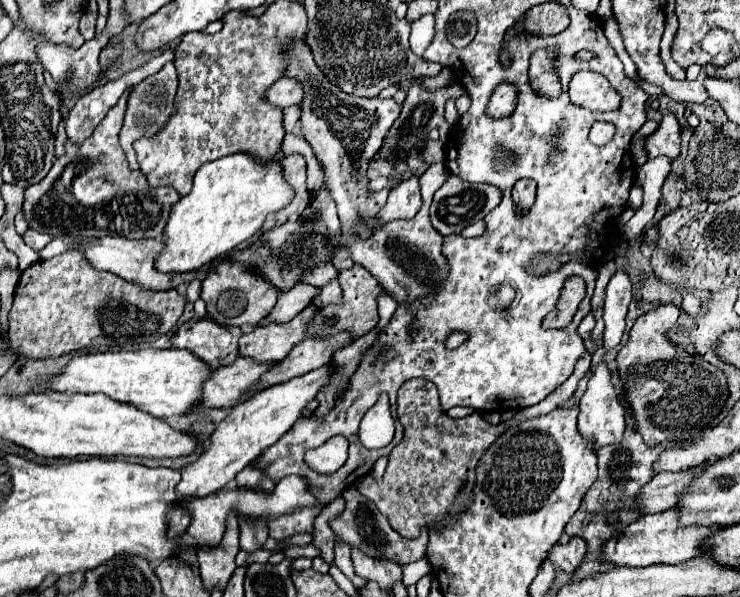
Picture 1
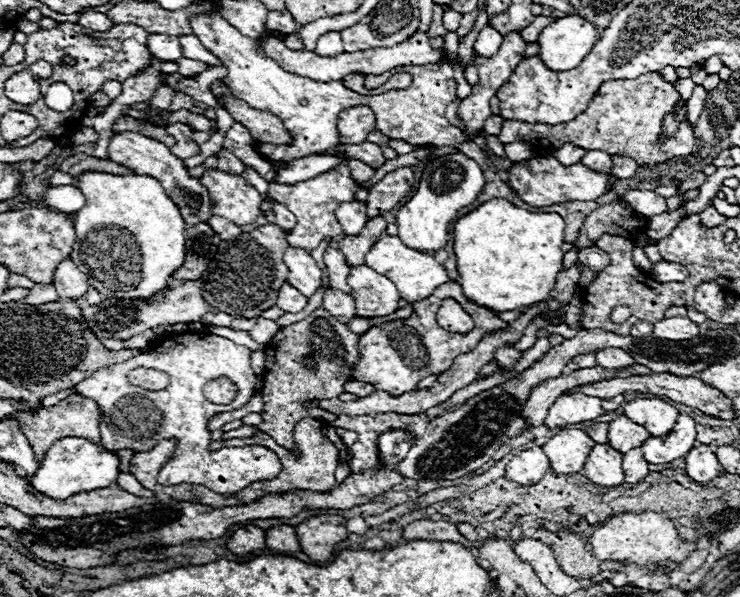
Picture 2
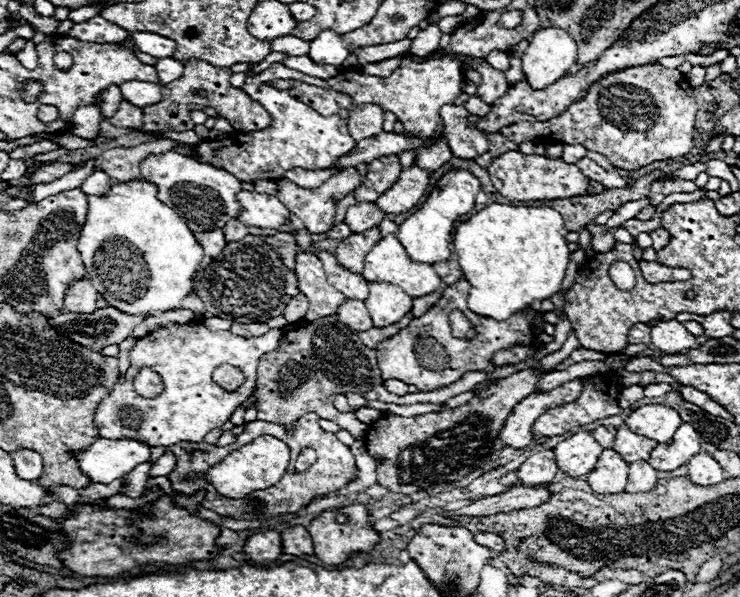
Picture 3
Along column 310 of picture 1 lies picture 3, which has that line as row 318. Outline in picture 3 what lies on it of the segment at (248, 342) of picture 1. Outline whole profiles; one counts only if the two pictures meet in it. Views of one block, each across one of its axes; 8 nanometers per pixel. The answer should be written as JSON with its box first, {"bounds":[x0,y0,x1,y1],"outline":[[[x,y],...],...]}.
{"bounds":[296,254,344,322],"outline":[[[296,254],[296,280],[298,290],[308,298],[310,304],[306,312],[308,322],[336,314],[336,308],[344,302],[344,296],[326,280],[324,268],[314,254]]]}

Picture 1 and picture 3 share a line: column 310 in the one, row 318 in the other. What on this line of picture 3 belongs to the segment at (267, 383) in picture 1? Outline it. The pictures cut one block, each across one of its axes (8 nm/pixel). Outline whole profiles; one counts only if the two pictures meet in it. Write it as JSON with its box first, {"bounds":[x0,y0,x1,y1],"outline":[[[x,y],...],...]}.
{"bounds":[336,300,374,332],"outline":[[[344,300],[344,304],[338,308],[336,312],[338,320],[344,322],[348,328],[360,332],[360,330],[370,330],[374,324],[372,324],[372,318],[368,316],[368,310],[366,310],[366,304],[360,302],[360,300]]]}

